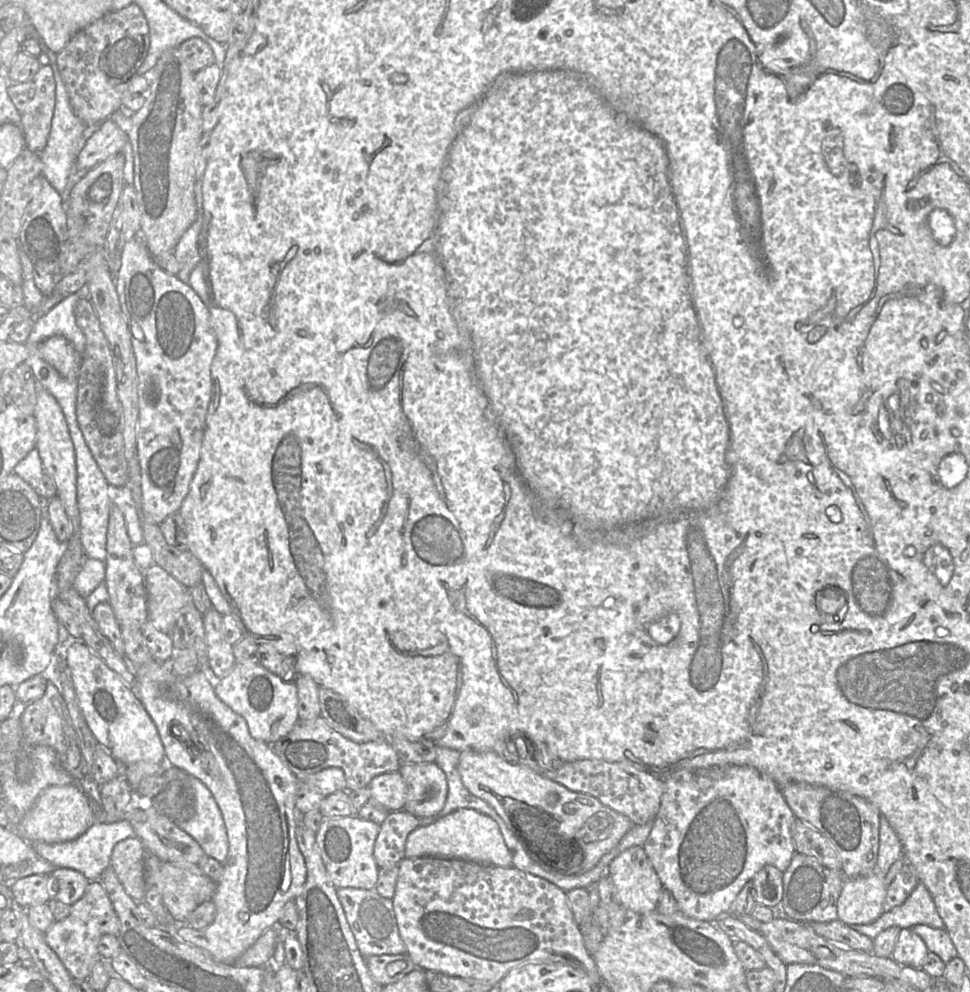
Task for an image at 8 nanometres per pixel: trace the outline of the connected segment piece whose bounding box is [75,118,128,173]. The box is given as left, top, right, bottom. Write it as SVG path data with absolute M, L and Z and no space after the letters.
M110 118L101 122L85 141L75 160L75 172L85 173L110 156L121 152L127 134Z

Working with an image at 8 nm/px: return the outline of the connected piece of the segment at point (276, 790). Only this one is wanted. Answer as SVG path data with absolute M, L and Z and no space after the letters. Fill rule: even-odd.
M152 660L142 667L135 670L135 685L133 687L137 696L140 698L143 706L148 712L156 725L161 742L164 746L166 763L178 768L190 776L200 780L212 793L224 820L228 837L228 853L223 864L223 874L216 887L216 893L213 896L213 901L216 906L216 915L213 922L204 929L193 929L186 923L176 923L172 920L166 924L166 931L175 934L182 941L202 948L210 953L210 955L218 962L225 964L233 964L257 939L270 927L279 925L278 920L281 916L281 911L289 900L294 900L303 889L306 881L307 868L305 859L299 850L296 834L298 825L298 815L295 808L296 793L301 783L301 780L293 774L289 768L281 761L281 759L272 750L269 744L254 739L250 733L245 719L235 713L229 706L223 703L215 694L214 687L208 681L204 671L198 670L188 677L179 677L173 674L170 665L165 662ZM174 724L181 725L188 733L189 743L175 737L172 734L172 726Z

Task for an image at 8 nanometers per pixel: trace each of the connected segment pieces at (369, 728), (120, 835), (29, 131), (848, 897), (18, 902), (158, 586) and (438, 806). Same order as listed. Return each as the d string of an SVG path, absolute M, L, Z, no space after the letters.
M320 687L319 704L320 716L344 737L356 743L381 741L387 738L336 692Z
M128 820L113 823L96 822L77 839L63 843L31 842L36 853L56 867L71 868L81 872L88 880L102 878L104 870L110 866L114 846L127 838L134 837L135 831Z
M49 64L41 65L36 74L26 82L9 82L7 93L21 116L20 129L25 147L32 152L41 152L47 143L55 107L55 88L53 69Z
M874 871L848 878L837 901L837 919L848 926L870 924L884 913L885 896L884 878Z
M37 874L18 879L10 889L16 907L26 909L53 900L58 883L50 874Z
M157 564L147 568L144 577L148 620L159 631L171 634L183 607L191 599L189 592Z
M436 762L402 764L399 773L407 786L405 811L417 818L441 811L447 798L448 784L445 773Z

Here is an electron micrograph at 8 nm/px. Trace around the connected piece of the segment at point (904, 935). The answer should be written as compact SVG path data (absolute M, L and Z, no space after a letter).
M901 929L891 958L899 964L921 968L928 952L925 942L912 929Z

